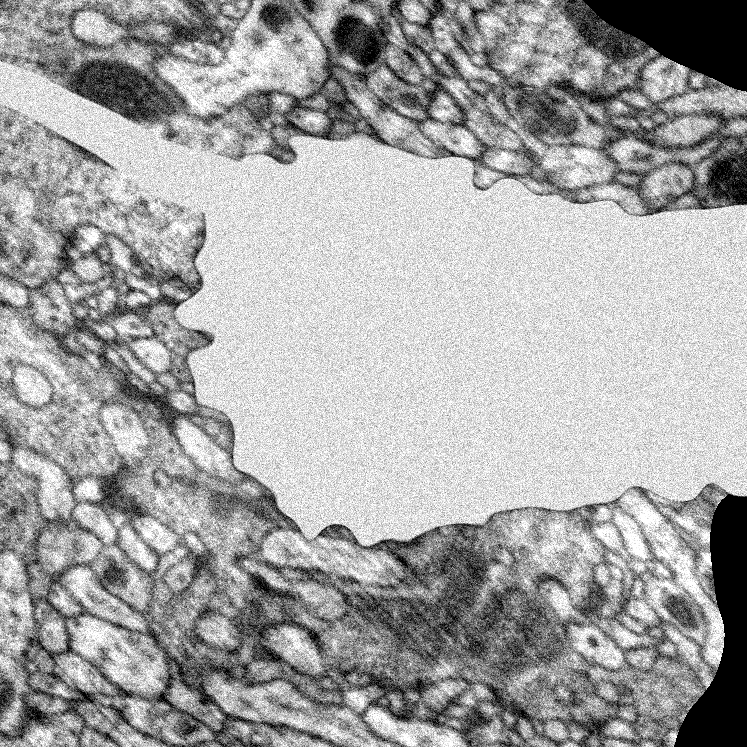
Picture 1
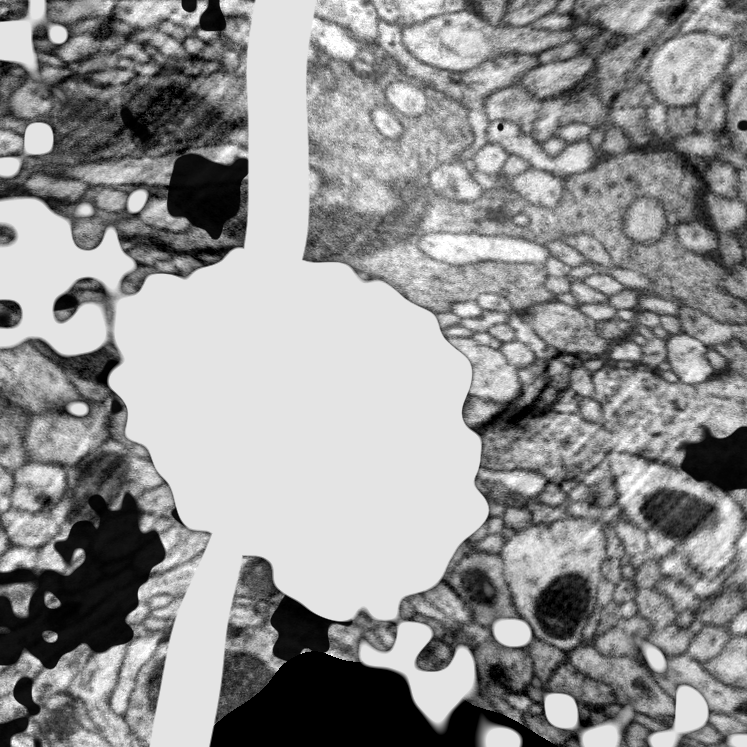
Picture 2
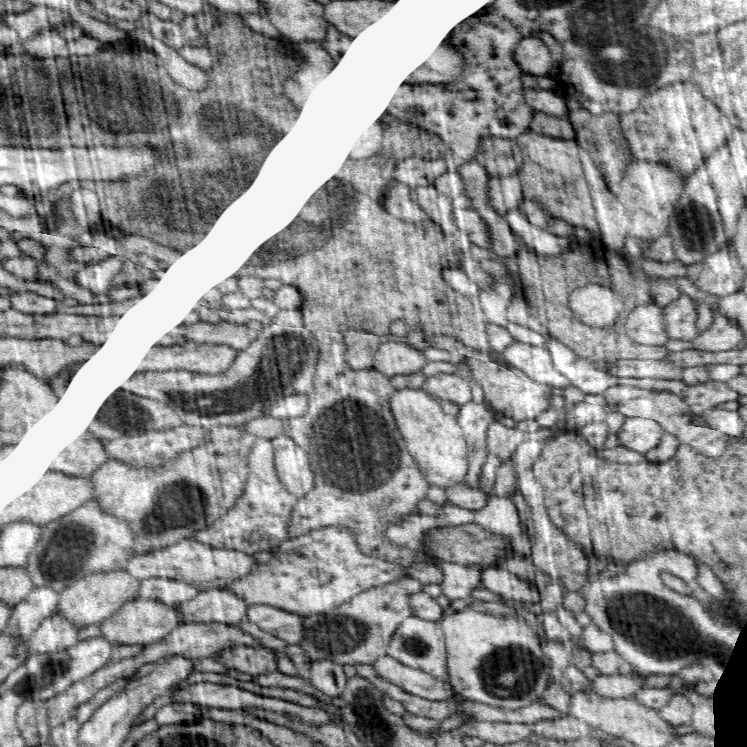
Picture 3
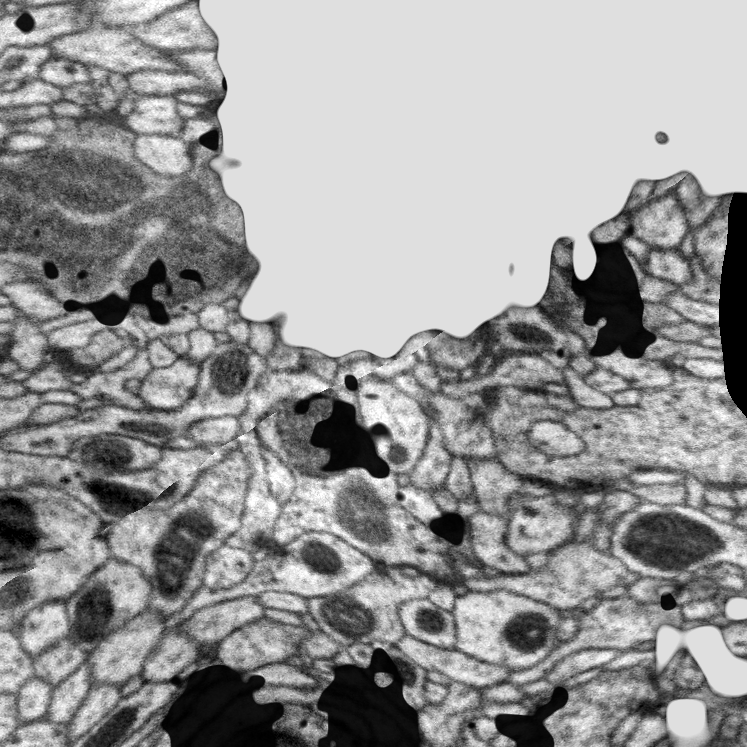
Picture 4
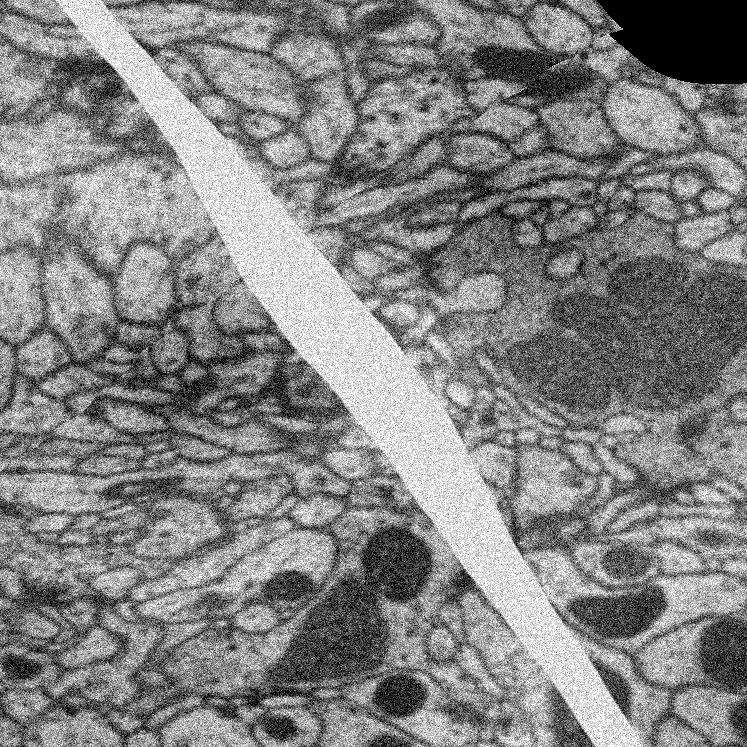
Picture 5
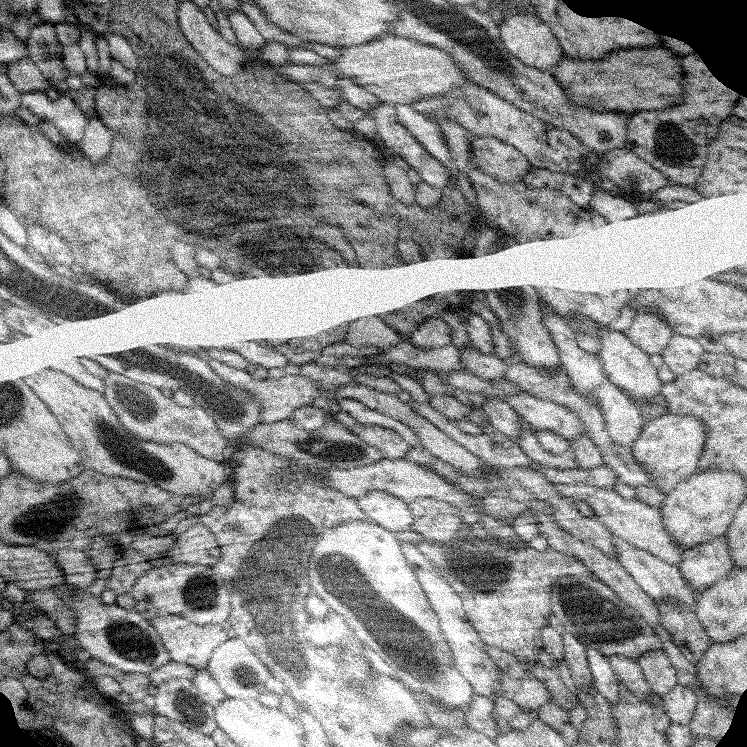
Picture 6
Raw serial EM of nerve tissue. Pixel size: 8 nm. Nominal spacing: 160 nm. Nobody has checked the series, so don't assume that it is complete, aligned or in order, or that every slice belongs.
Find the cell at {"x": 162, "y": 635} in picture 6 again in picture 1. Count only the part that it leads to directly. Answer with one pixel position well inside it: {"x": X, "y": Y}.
{"x": 408, "y": 100}

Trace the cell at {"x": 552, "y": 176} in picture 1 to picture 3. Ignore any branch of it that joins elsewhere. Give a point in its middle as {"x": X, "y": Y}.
{"x": 142, "y": 622}

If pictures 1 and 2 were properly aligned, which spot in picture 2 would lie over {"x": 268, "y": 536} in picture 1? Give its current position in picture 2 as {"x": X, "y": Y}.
{"x": 403, "y": 200}

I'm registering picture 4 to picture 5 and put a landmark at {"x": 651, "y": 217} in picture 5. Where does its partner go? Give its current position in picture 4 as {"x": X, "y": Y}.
{"x": 72, "y": 111}

